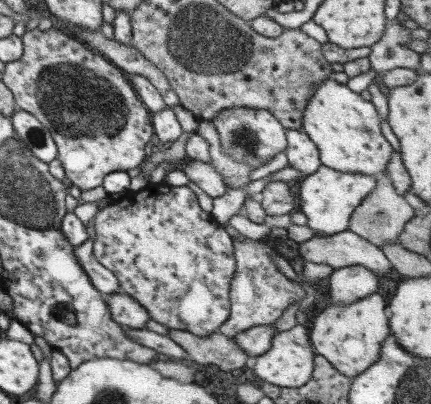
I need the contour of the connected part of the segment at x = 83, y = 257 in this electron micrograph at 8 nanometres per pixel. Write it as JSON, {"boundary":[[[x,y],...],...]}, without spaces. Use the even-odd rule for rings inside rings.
{"boundary":[[[87,239],[75,248],[74,255],[81,268],[86,272],[89,283],[103,296],[120,293],[118,280],[115,275],[101,266],[92,253],[92,239]]]}

